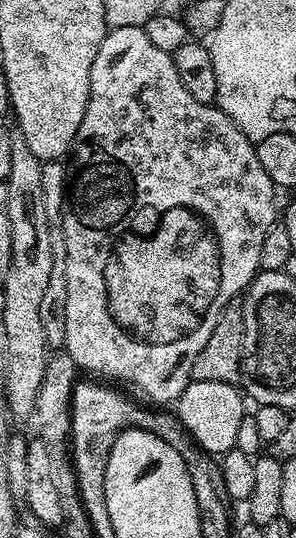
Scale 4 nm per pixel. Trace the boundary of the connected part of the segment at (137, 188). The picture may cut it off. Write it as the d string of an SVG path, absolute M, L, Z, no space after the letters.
M140 24L113 26L104 35L102 48L98 48L98 56L94 56L94 64L90 64L90 96L66 165L68 179L64 185L62 208L66 240L66 340L63 349L81 371L89 370L92 373L89 375L113 383L125 382L137 390L135 393L145 403L156 408L167 407L167 402L168 405L175 403L192 381L194 360L198 352L206 348L206 340L210 340L214 328L220 323L222 311L229 302L243 295L260 270L262 239L278 221L278 188L262 169L254 143L236 127L230 116L220 111L219 106L202 104L182 88L182 79L178 76L178 68L174 68L172 55L157 48Z

